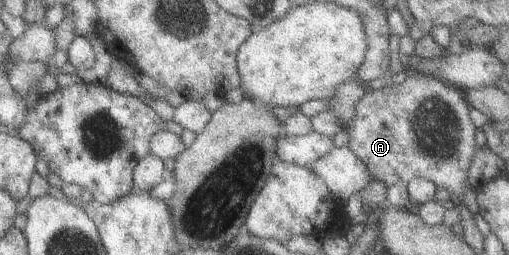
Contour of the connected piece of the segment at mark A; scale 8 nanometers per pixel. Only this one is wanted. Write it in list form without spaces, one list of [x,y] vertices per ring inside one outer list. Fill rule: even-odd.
[[[424,76],[423,86],[403,86],[402,81],[399,83],[395,86],[387,84],[360,96],[354,104],[353,116],[343,126],[348,138],[346,146],[367,167],[373,181],[387,186],[394,183],[406,185],[412,178],[427,179],[436,188],[445,188],[449,200],[458,201],[457,196],[465,192],[470,158],[477,147],[471,108],[459,88],[435,77]]]

